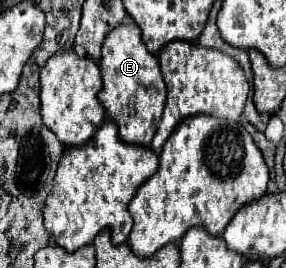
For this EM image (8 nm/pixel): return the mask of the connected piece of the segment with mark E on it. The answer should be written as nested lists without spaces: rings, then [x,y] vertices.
[[[133,21],[121,23],[105,37],[101,55],[101,75],[103,75],[103,89],[99,93],[99,99],[107,115],[117,123],[121,139],[125,139],[125,143],[151,147],[153,135],[163,115],[167,87],[157,57],[147,51],[141,39],[141,29]]]

